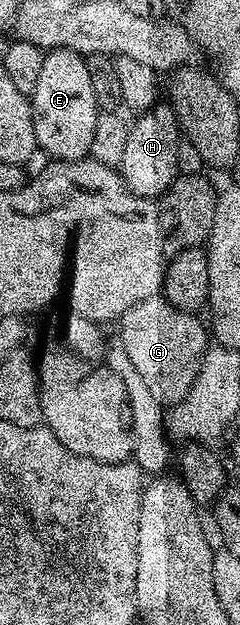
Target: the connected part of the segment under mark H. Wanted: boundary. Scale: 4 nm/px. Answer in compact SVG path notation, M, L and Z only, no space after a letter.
M167 101L156 102L155 106L142 112L136 119L139 120L128 130L125 154L121 156L117 170L134 195L141 199L156 199L158 195L164 195L180 176L177 145L181 132L175 121L175 111Z

